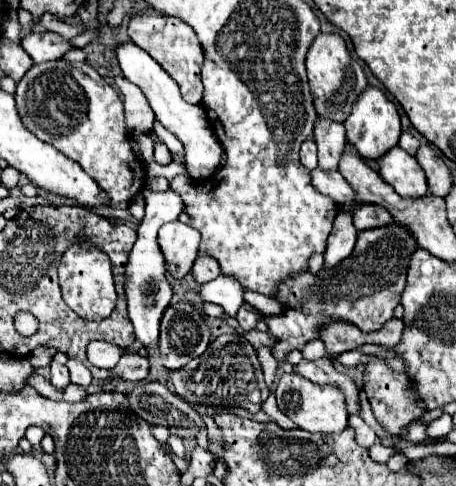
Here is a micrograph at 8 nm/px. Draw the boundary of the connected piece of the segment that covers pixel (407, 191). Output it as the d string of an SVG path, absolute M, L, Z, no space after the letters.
M392 148L384 158L378 160L380 176L402 196L402 198L422 198L428 192L426 176L422 166L414 156L406 154L402 148Z

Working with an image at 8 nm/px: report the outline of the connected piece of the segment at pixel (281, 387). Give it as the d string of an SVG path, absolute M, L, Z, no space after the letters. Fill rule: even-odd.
M284 374L276 386L276 402L278 408L290 416L298 428L308 432L320 432L320 434L332 434L342 432L348 426L348 412L344 406L344 394L336 390L334 386L320 386L314 382L308 382L300 374Z

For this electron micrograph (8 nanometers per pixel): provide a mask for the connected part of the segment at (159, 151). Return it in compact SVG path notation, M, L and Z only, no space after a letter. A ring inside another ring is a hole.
M160 140L154 144L154 160L158 164L168 164L172 160L172 154L170 154L168 146L164 142L160 142Z

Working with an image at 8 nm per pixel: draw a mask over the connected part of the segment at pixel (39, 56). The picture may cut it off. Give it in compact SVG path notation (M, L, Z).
M46 32L26 36L22 40L22 48L30 54L34 62L46 62L46 60L60 60L72 46L60 34Z

